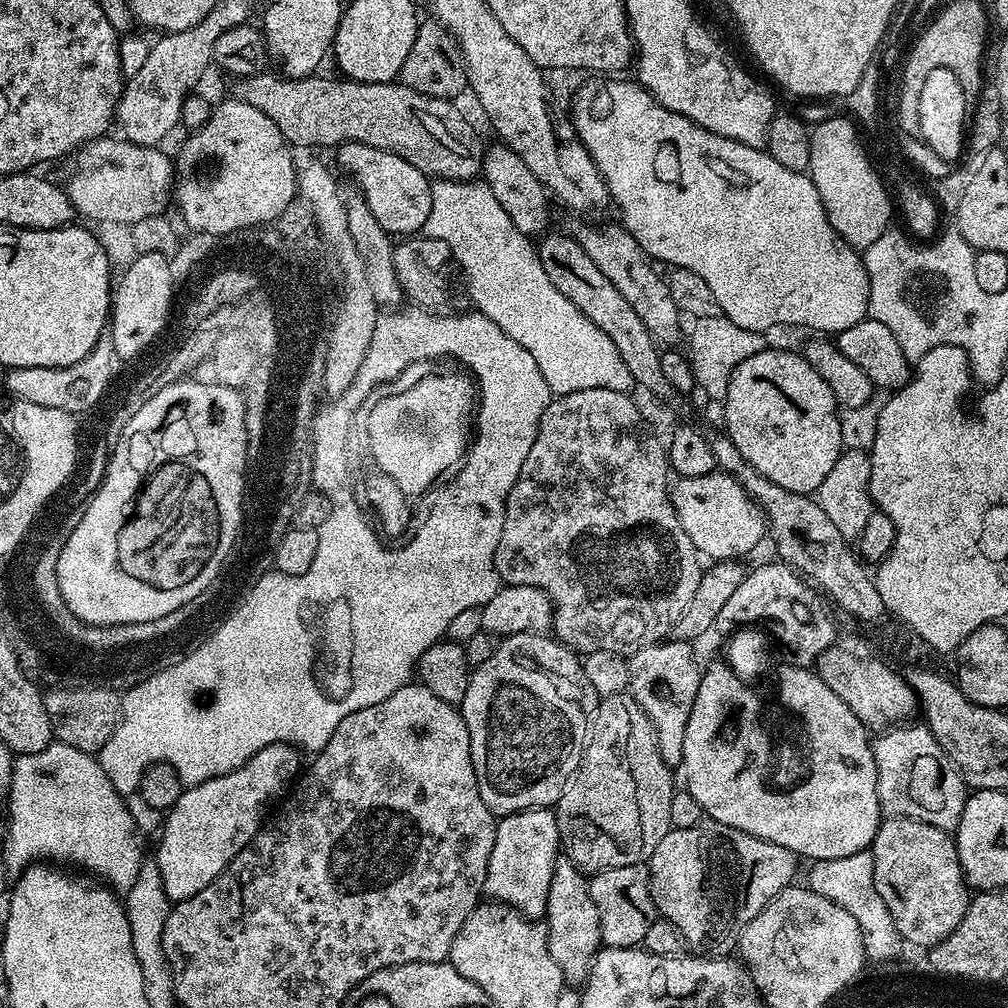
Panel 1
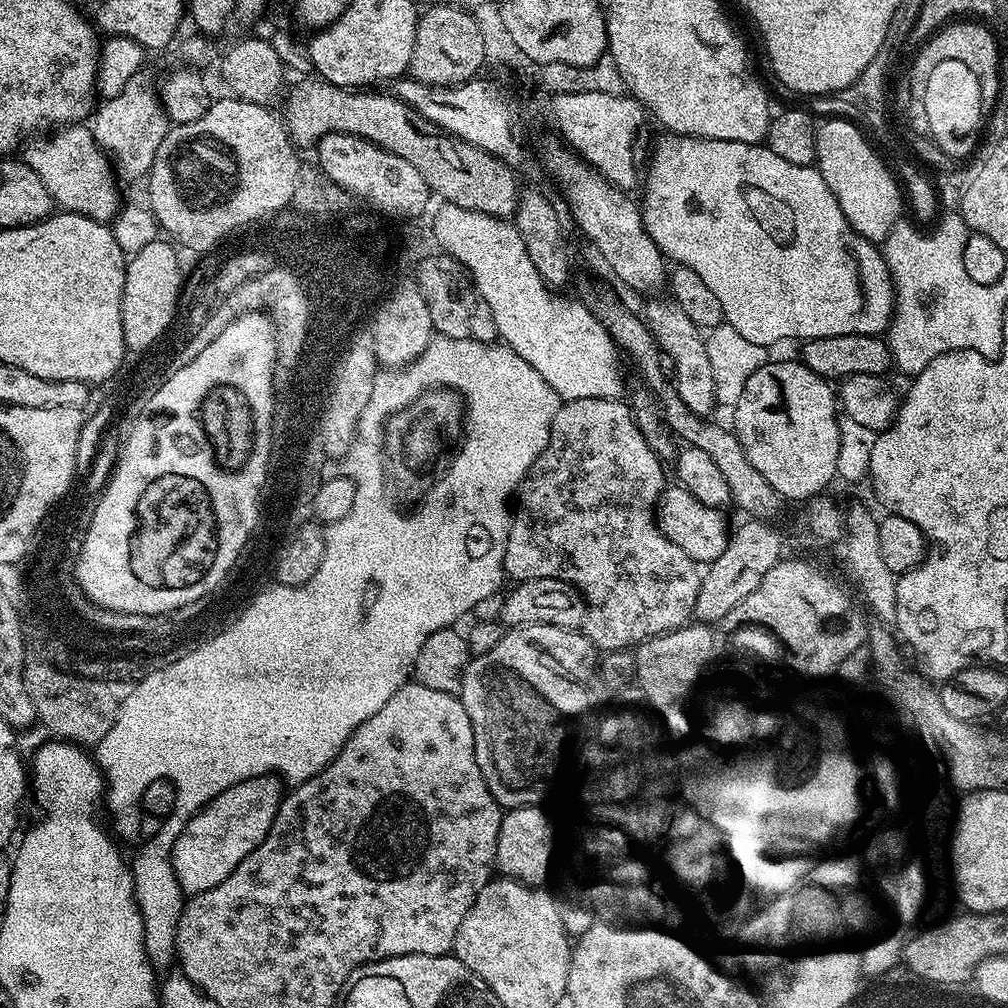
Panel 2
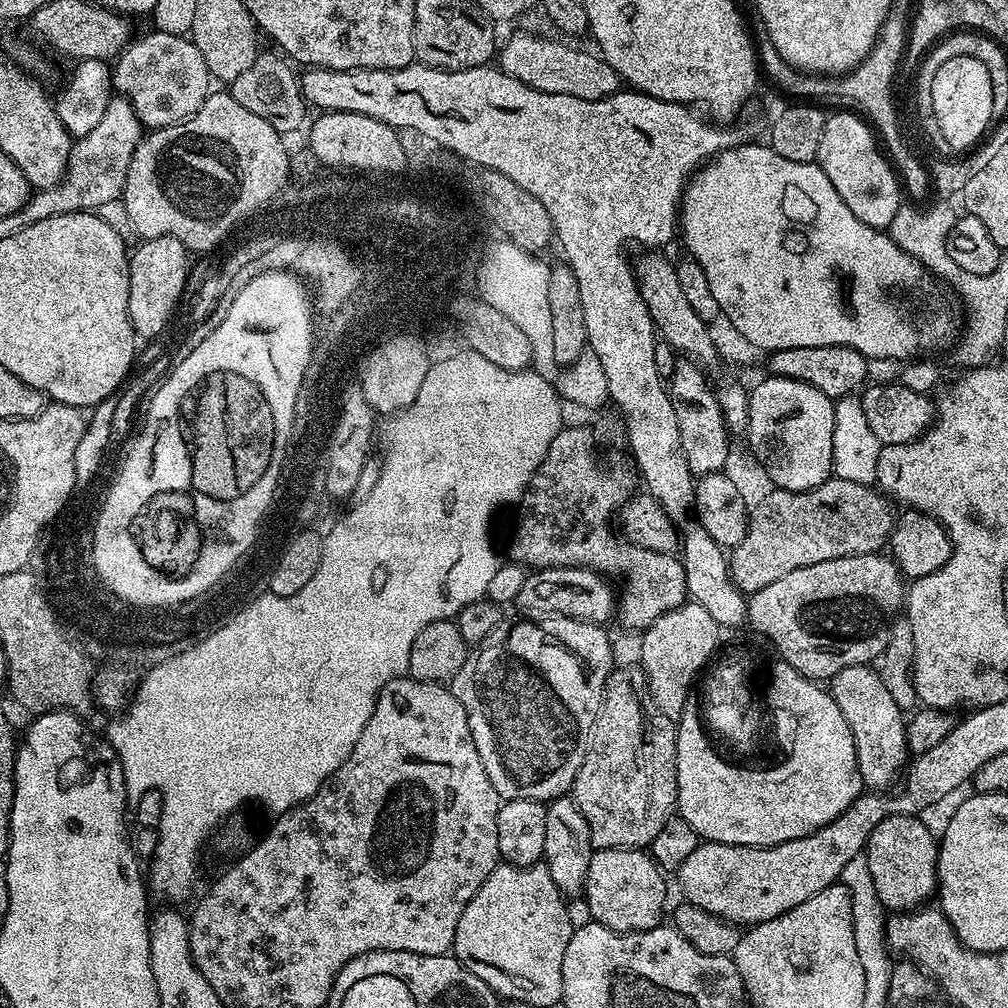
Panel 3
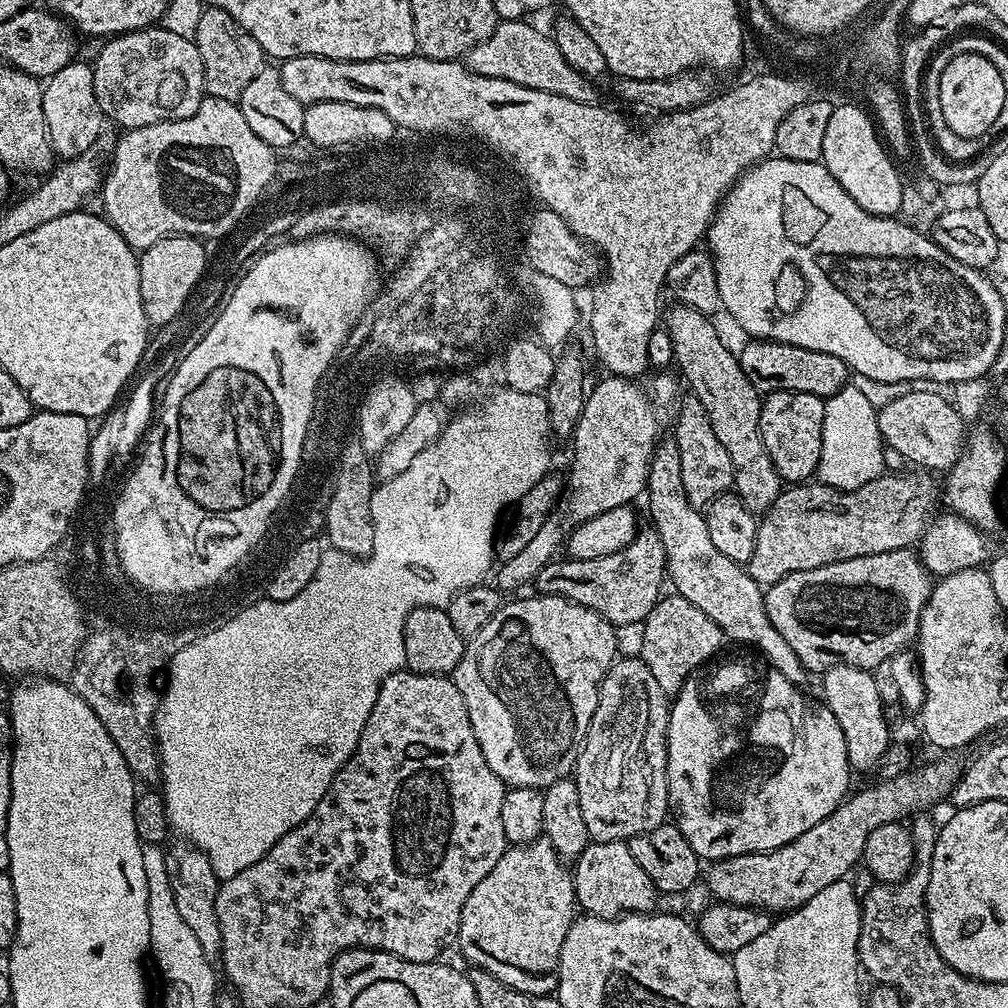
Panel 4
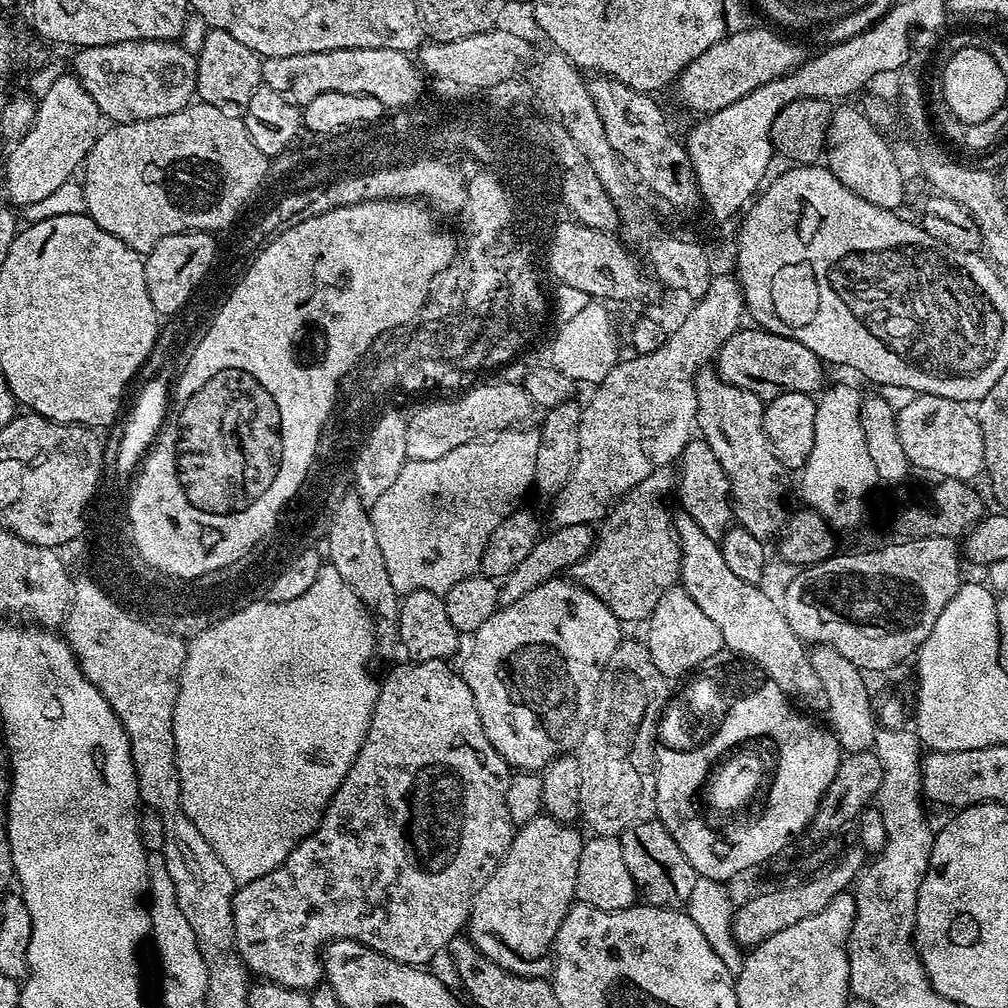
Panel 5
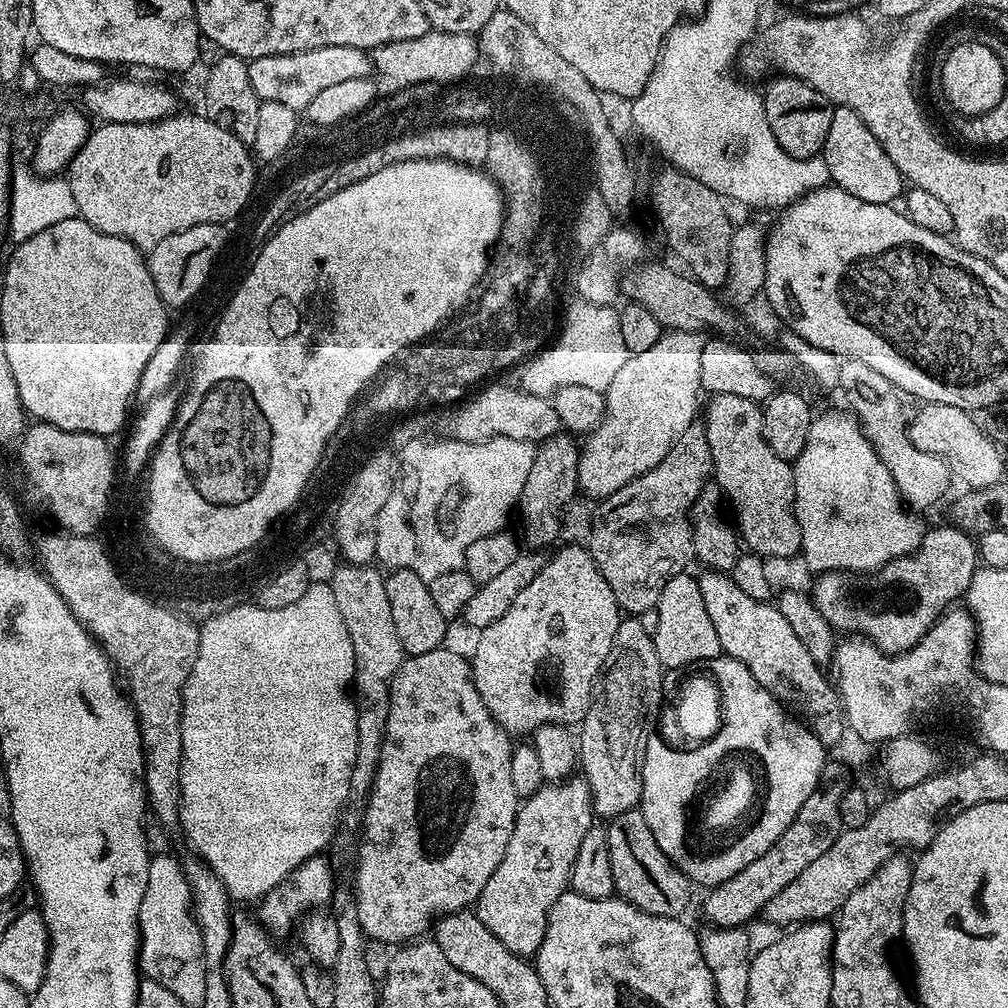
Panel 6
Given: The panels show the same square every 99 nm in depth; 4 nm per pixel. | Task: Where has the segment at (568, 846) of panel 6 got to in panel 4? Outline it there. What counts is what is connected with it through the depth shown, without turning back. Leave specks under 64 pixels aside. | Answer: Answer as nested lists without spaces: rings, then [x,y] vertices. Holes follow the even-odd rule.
[[[543,838],[531,840],[528,844],[513,844],[505,848],[494,870],[490,870],[490,874],[474,886],[470,898],[466,898],[466,906],[462,906],[458,949],[469,960],[467,963],[471,967],[494,974],[498,982],[506,982],[506,986],[531,996],[546,996],[556,991],[560,980],[562,942],[566,942],[566,934],[577,915],[572,872],[554,846]]]

